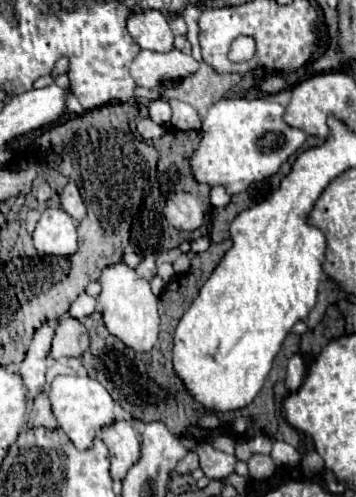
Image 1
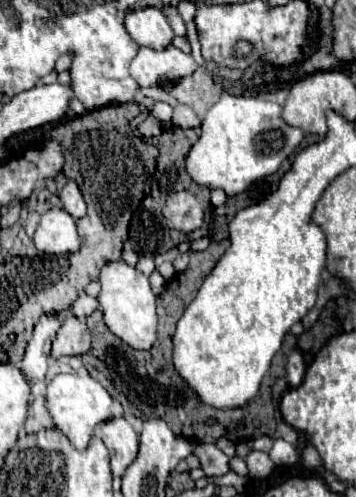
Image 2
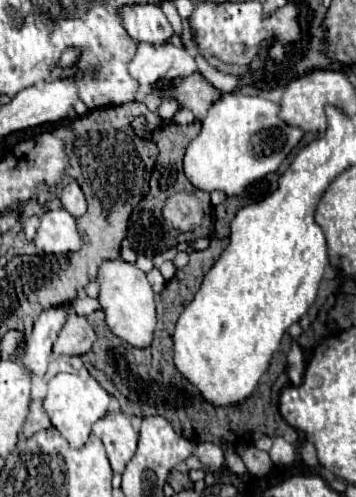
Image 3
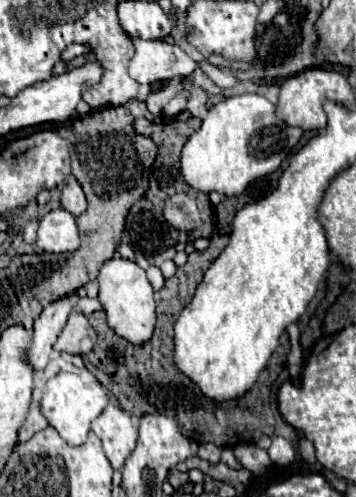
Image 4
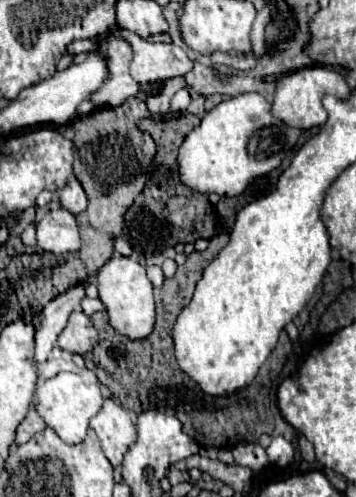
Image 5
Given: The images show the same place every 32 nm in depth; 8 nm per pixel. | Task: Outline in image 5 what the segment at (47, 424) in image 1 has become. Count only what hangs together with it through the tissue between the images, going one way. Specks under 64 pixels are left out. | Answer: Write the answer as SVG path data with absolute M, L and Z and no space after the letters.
M32 404L32 408L30 408L30 412L26 414L26 418L24 418L24 422L18 426L18 430L16 430L16 446L18 444L24 444L24 442L28 442L36 432L40 432L40 430L44 430L46 428L46 424L44 424L44 420L40 420L40 414L36 412L36 406Z

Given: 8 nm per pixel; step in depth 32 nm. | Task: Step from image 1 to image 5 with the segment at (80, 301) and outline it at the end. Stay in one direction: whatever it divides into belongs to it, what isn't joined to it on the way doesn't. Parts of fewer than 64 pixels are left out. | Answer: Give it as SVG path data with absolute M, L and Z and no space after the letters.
M84 296L84 300L80 302L80 308L82 308L82 312L86 314L86 316L92 316L94 312L98 312L98 310L104 310L104 304L98 300L98 298L88 298L88 296Z

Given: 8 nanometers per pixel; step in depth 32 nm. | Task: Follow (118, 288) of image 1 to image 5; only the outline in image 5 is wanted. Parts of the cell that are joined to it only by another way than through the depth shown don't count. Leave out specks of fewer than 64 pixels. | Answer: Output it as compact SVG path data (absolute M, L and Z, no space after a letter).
M114 254L98 270L96 280L100 300L106 306L112 328L116 328L116 332L120 332L122 336L128 336L130 340L146 340L154 328L154 298L152 298L152 284L146 278L146 268L134 258Z

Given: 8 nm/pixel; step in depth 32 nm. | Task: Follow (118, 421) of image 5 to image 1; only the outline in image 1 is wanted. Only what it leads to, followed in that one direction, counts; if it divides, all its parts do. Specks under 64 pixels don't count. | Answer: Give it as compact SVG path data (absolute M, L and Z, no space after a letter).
M114 422L112 426L100 430L100 440L110 450L112 480L124 480L128 468L132 468L132 464L136 464L136 460L140 458L138 434L130 426L130 422Z

